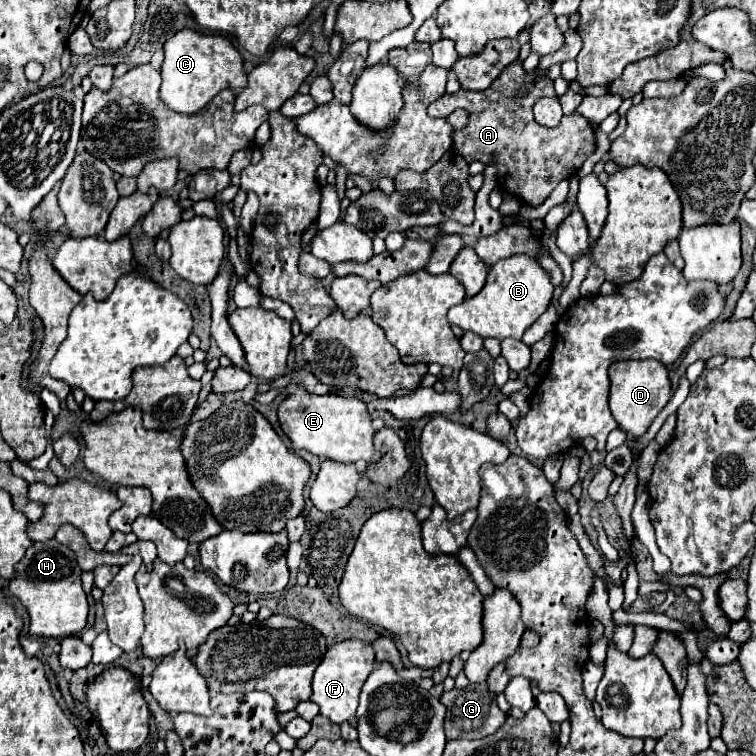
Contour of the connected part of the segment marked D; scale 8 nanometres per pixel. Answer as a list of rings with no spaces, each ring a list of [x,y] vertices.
[[[655,359],[615,361],[609,369],[609,377],[611,377],[609,407],[619,429],[627,431],[633,437],[643,435],[671,397],[671,379],[667,367]]]

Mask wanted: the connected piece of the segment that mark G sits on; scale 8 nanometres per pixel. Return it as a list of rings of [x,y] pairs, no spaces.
[[[469,683],[463,689],[453,689],[443,693],[441,703],[447,707],[445,715],[445,735],[447,739],[481,739],[487,735],[493,735],[503,721],[507,719],[507,713],[503,713],[497,707],[497,695],[489,691],[487,683]]]

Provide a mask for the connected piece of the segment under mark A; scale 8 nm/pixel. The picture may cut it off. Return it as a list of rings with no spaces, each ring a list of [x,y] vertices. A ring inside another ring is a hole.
[[[567,30],[564,33],[566,45],[561,48],[562,50],[542,56],[539,67],[531,73],[523,71],[521,69],[523,65],[517,59],[499,75],[499,79],[489,89],[485,91],[459,89],[453,95],[445,93],[443,97],[429,105],[431,117],[447,117],[455,109],[465,109],[469,113],[469,119],[465,129],[459,129],[453,135],[455,151],[467,163],[473,161],[481,161],[485,165],[495,163],[499,187],[531,207],[541,205],[559,185],[559,181],[577,173],[585,159],[597,149],[595,133],[583,115],[579,113],[565,115],[559,127],[547,129],[539,125],[531,113],[535,99],[539,101],[541,97],[557,97],[553,81],[547,77],[547,69],[555,63],[574,60],[577,57],[583,42],[576,32]],[[513,93],[517,95],[513,97]]]

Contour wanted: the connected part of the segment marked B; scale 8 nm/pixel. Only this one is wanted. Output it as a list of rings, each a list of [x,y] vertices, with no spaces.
[[[513,255],[489,267],[487,283],[479,295],[449,309],[449,323],[481,337],[493,337],[499,341],[507,337],[521,339],[523,333],[547,311],[551,297],[551,277],[539,261],[527,255]]]

